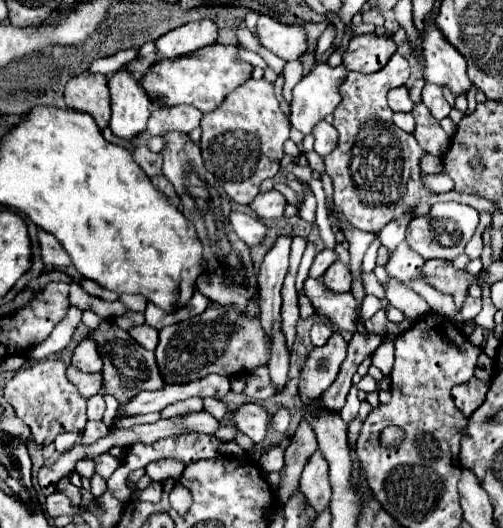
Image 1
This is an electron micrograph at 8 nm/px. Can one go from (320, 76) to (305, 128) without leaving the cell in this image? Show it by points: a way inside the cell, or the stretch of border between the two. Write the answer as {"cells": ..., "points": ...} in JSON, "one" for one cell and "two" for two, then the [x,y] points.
{"cells":"one","points":[[314,101]]}

